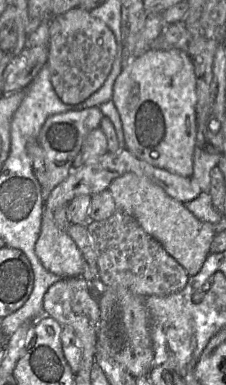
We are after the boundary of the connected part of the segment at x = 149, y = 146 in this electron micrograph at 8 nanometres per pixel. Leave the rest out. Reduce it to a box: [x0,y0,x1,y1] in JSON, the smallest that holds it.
[112,47,197,176]

